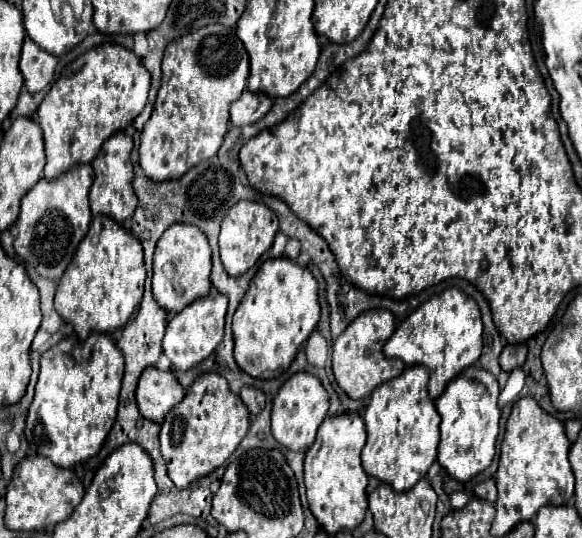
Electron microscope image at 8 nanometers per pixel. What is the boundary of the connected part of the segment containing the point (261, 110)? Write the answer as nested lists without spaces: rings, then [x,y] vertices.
[[[245,90],[241,98],[231,104],[231,122],[235,126],[253,124],[269,112],[271,104],[273,100],[265,98],[265,94],[251,94],[249,90]]]

